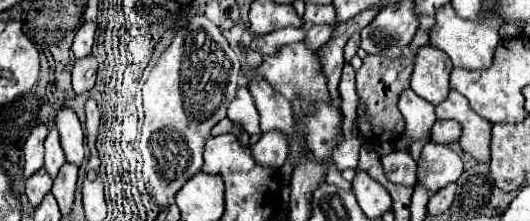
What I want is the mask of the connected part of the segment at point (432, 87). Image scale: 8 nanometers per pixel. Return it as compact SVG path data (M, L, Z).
M433 46L419 48L415 58L415 70L411 76L411 90L423 100L429 100L429 104L441 104L441 100L449 96L451 68L453 64L445 56L445 52Z

